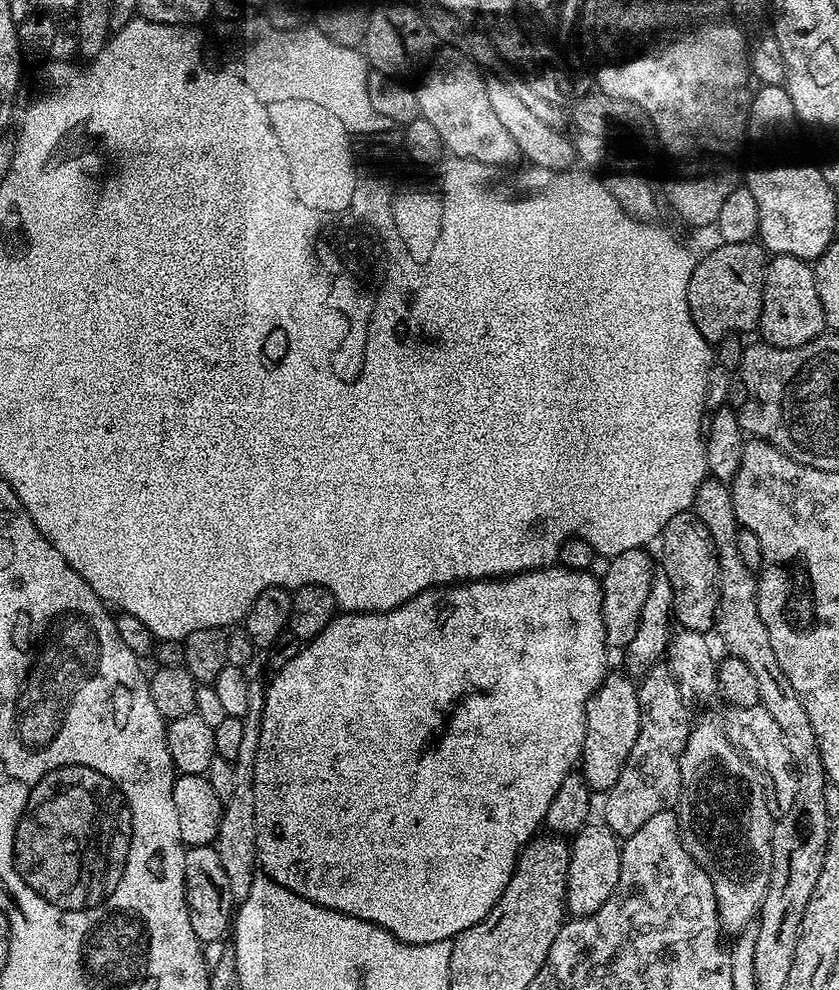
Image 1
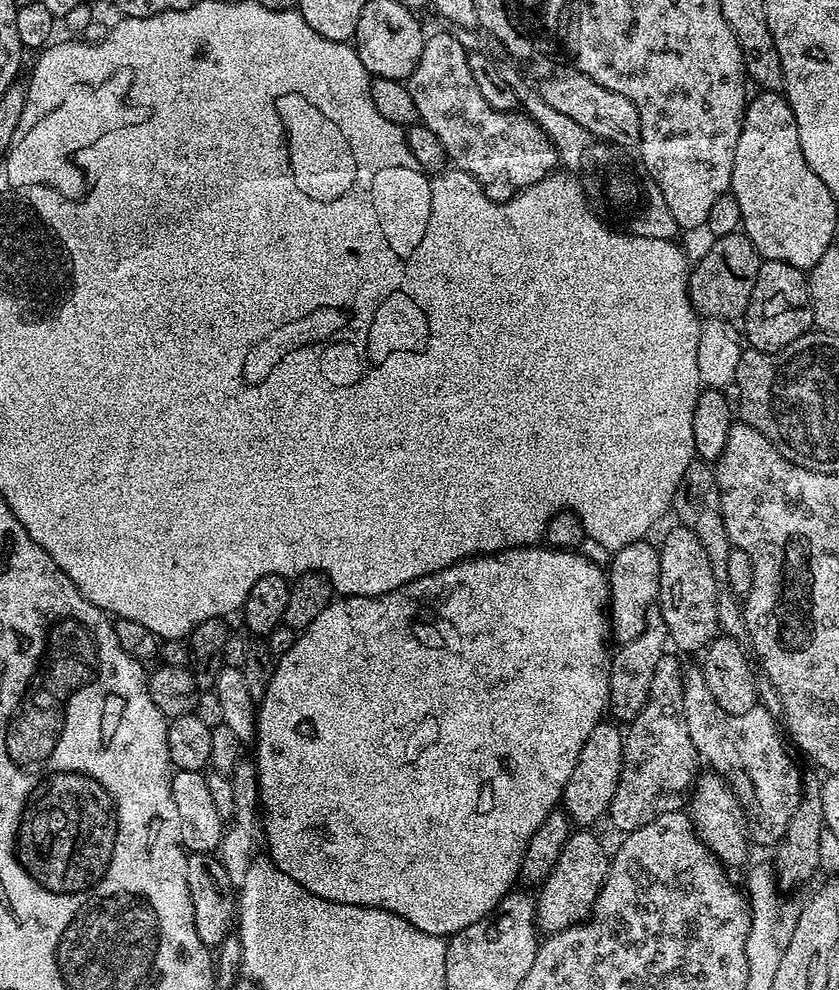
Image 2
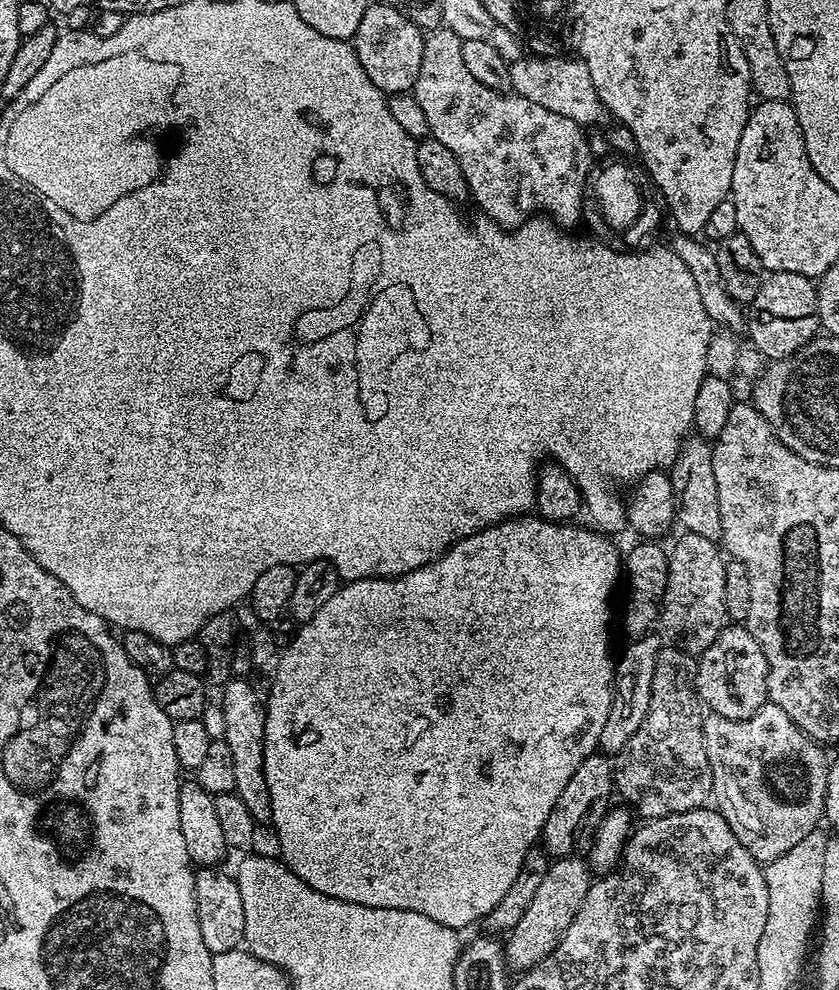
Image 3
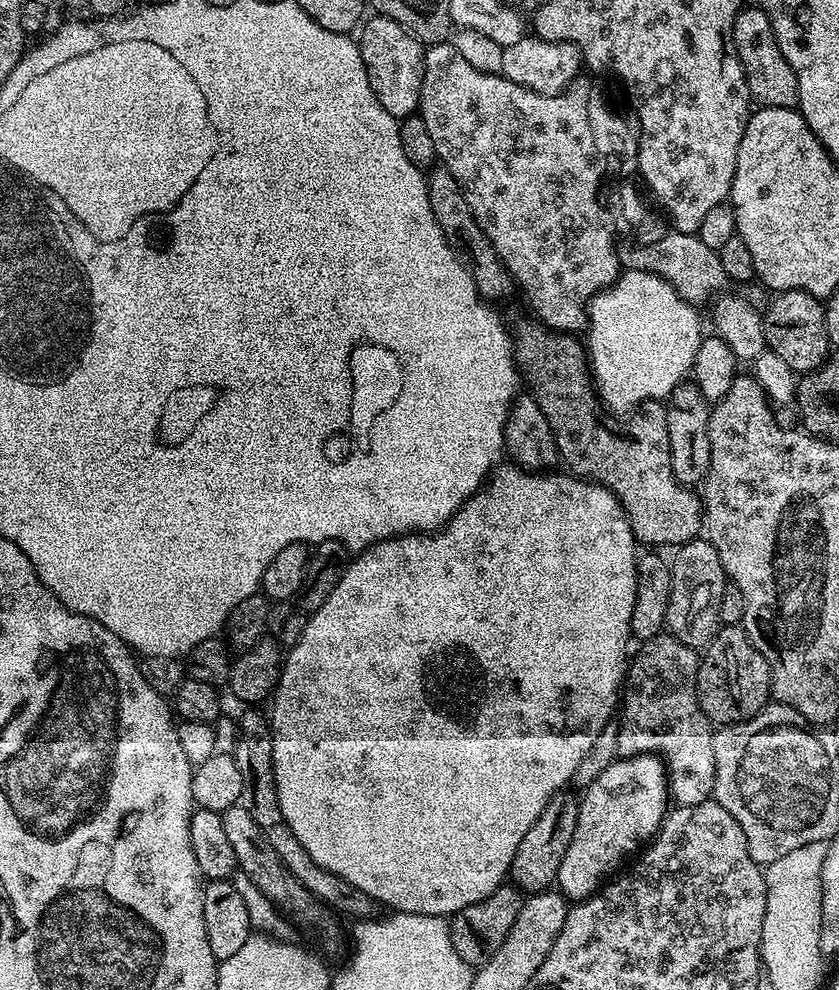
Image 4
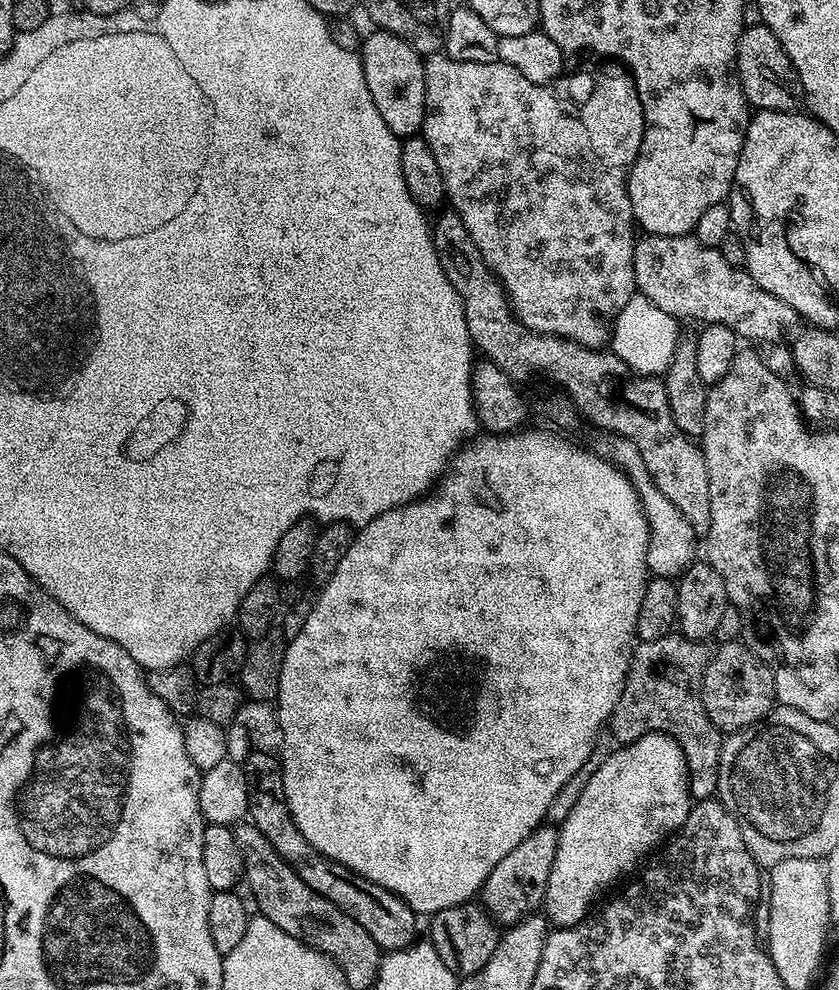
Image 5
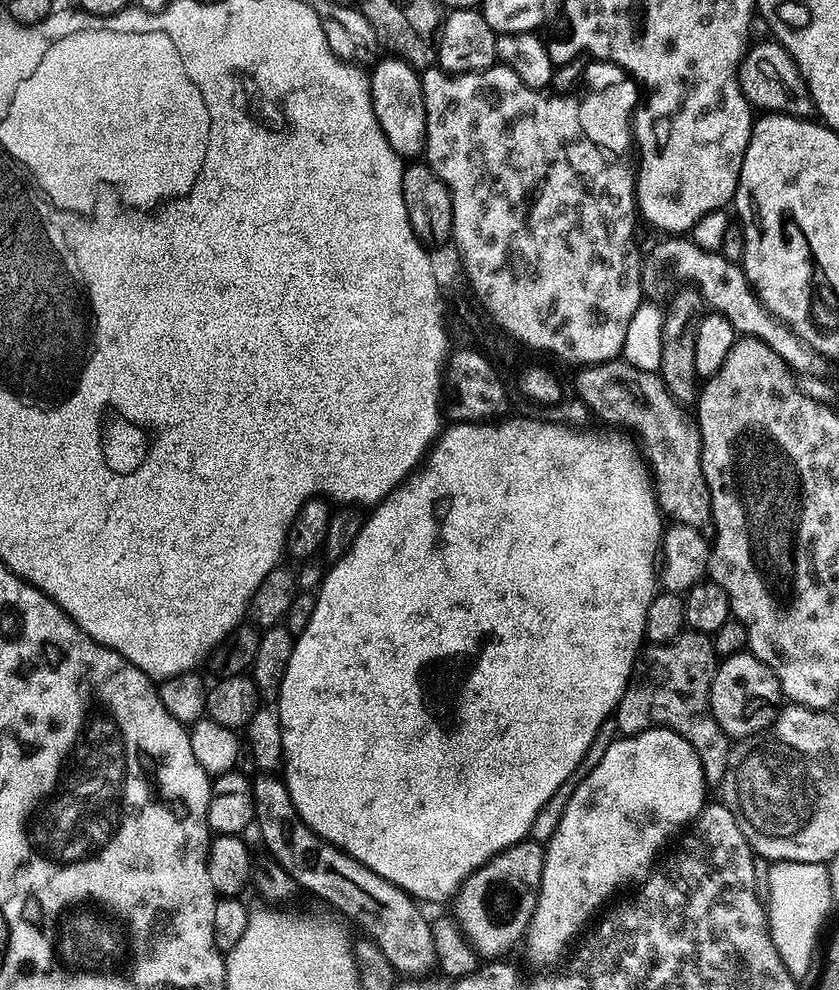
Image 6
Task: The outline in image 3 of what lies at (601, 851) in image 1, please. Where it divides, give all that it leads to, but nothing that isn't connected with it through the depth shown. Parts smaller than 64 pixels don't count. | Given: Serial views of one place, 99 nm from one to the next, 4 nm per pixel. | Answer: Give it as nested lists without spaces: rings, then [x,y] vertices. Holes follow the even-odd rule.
[[[571,855],[553,859],[549,863],[538,891],[530,901],[530,907],[522,913],[522,918],[518,918],[518,926],[507,933],[503,943],[504,958],[509,969],[527,970],[542,962],[542,958],[546,958],[546,954],[550,954],[550,950],[558,946],[570,922],[574,922],[574,914],[578,914],[578,906],[582,906],[582,898],[586,898],[590,883],[590,872],[585,861],[576,859],[575,855]]]

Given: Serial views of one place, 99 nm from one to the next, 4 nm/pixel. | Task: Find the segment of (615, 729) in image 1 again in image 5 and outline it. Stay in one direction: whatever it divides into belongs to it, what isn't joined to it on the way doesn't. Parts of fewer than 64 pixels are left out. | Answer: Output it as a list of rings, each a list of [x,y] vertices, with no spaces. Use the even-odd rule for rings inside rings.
[[[552,826],[535,828],[486,878],[478,893],[479,903],[485,912],[500,926],[511,926],[535,913],[543,905],[544,895],[550,882],[550,870],[554,866],[554,854],[558,854],[559,831]],[[548,827],[548,828],[547,828]],[[481,900],[481,901],[480,901]]]

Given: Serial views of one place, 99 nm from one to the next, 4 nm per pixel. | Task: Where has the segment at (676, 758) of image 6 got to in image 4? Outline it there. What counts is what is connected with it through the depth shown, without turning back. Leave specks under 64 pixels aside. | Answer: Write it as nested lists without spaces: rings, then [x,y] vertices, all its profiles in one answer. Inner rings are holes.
[[[656,754],[618,758],[594,778],[589,788],[583,789],[579,801],[578,826],[574,828],[570,850],[566,850],[556,875],[559,891],[572,902],[588,899],[631,852],[639,853],[656,835],[670,811],[664,762]]]

